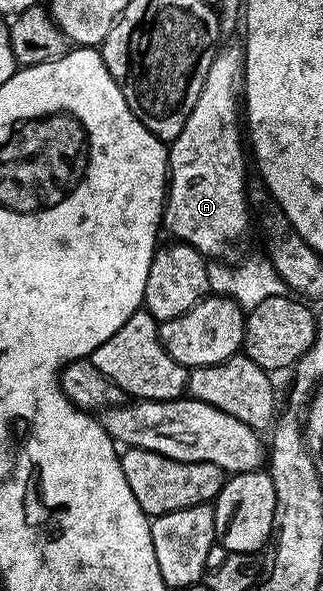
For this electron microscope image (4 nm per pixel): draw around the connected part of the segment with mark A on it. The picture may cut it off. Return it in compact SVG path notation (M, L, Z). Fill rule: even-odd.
M223 42L214 54L208 77L204 77L200 97L196 97L196 105L192 105L192 113L188 113L184 129L180 129L180 137L176 137L168 147L168 190L162 213L162 227L165 234L167 231L171 235L171 240L195 247L205 257L225 256L222 254L233 243L240 242L250 227L252 204L248 198L248 182L246 183L248 155L244 150L244 131L240 126L240 81L245 78L245 46L241 42Z

